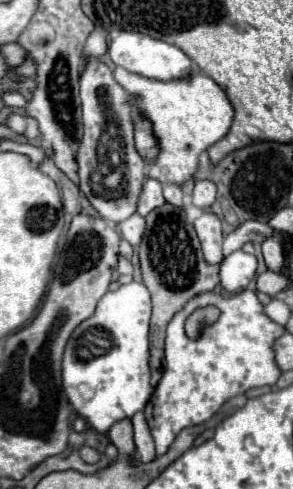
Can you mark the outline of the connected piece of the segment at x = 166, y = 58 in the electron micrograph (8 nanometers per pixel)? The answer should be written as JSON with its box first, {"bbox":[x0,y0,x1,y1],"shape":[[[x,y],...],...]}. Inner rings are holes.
{"bbox":[108,31,194,81],"shape":[[[122,31],[118,37],[114,37],[110,41],[108,53],[112,57],[112,61],[118,67],[128,69],[130,73],[142,75],[146,79],[158,79],[158,81],[178,81],[178,79],[190,79],[194,73],[194,63],[190,61],[190,57],[178,49],[176,45],[170,45],[166,41],[148,37],[144,33],[132,33],[132,31]]]}

